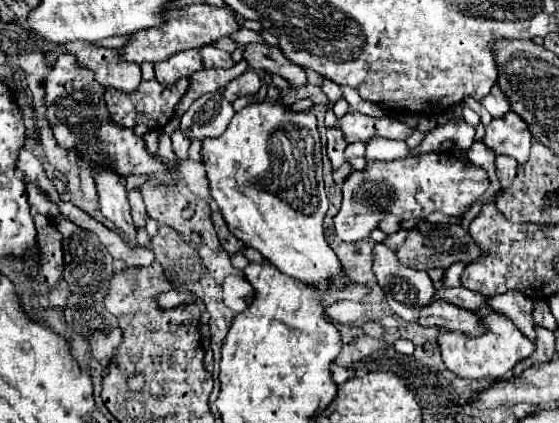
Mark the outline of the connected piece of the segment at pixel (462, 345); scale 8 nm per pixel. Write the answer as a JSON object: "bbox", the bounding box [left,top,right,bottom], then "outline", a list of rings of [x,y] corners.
{"bbox":[438,314,534,378],"outline":[[[488,314],[482,318],[486,332],[482,336],[468,336],[464,332],[440,332],[438,346],[442,352],[444,364],[462,378],[504,378],[506,372],[514,368],[520,360],[534,352],[534,342],[528,340],[508,316]]]}

